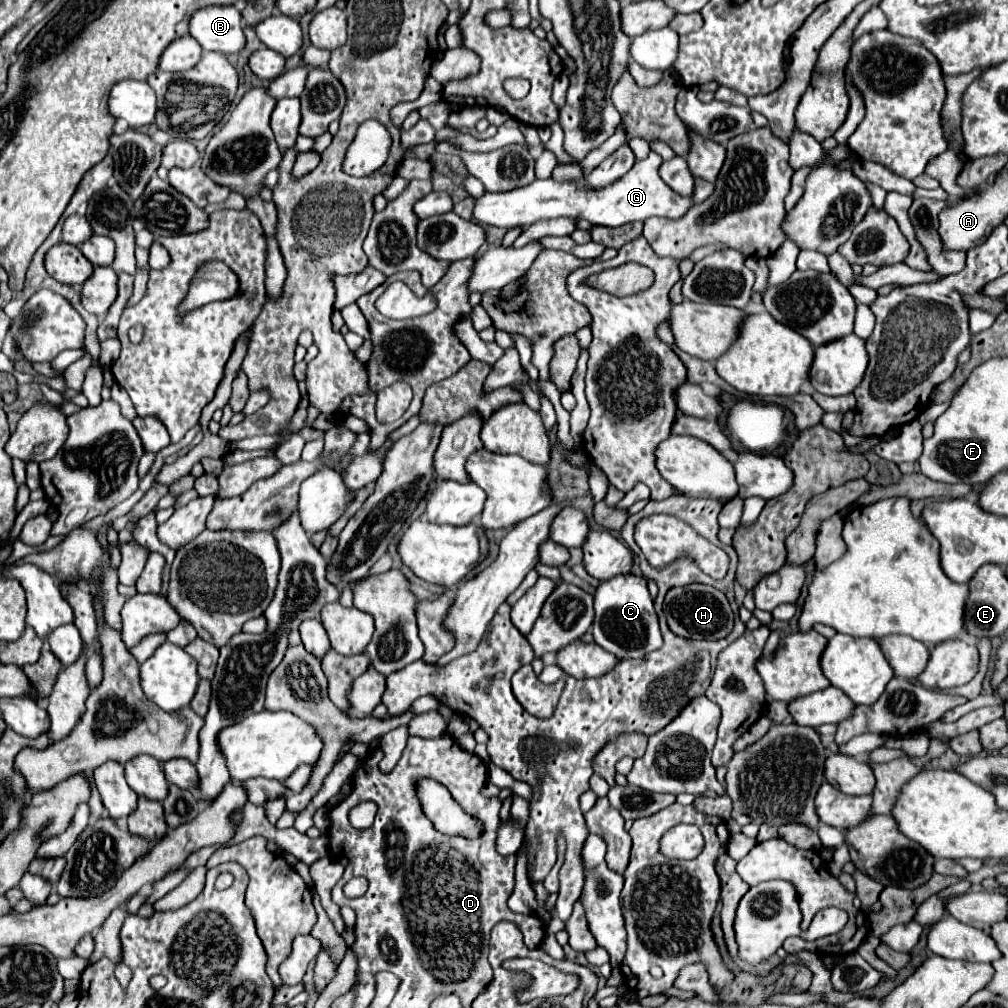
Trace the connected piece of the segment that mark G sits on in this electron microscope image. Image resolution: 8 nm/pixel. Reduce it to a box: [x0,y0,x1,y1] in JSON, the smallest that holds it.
[473,152,691,228]

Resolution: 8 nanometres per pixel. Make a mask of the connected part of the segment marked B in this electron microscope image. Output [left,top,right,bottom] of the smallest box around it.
[189,6,245,54]

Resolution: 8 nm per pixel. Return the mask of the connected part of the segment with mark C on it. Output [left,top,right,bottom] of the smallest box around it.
[593,574,663,660]

